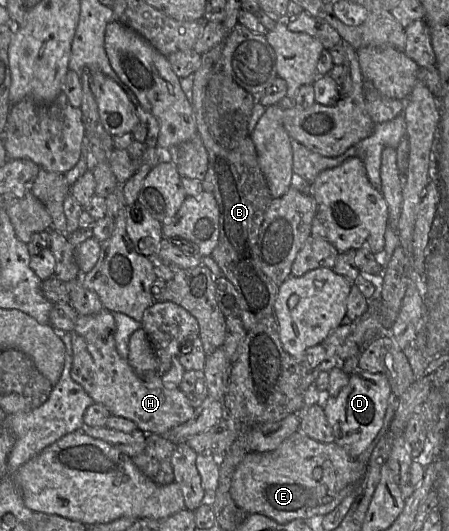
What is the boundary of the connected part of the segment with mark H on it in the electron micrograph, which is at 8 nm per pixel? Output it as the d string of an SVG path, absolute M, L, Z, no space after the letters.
M103 309L93 315L78 316L71 336L73 362L71 378L93 399L105 406L112 416L133 421L145 434L166 434L189 421L195 409L179 388L166 387L158 373L139 377L127 359L117 352L116 323L113 313Z

